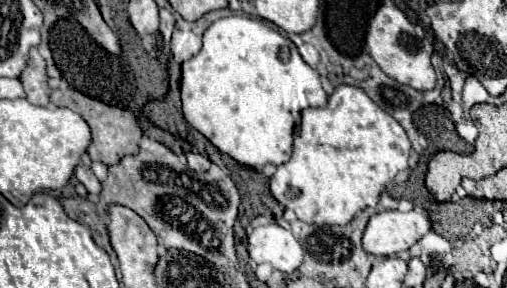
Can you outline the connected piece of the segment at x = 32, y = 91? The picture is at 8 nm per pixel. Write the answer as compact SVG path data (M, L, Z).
M31 49L31 55L29 55L29 65L23 69L21 73L21 83L23 83L23 89L27 93L27 99L33 103L33 105L49 105L49 95L51 95L51 89L47 85L47 73L45 73L45 61L43 57L39 55L37 49Z

